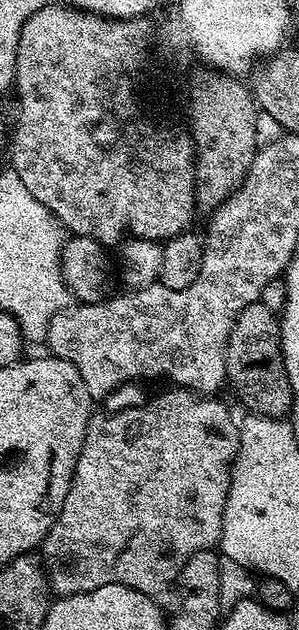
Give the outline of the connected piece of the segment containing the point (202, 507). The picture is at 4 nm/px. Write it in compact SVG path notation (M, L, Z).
M168 389L172 391L164 391L161 395L156 395L153 399L148 399L145 403L136 403L133 407L128 409L122 409L120 411L112 411L110 413L102 413L100 409L93 410L92 419L86 425L86 437L82 441L82 449L78 453L78 465L74 469L74 477L70 481L70 489L66 493L66 501L62 501L62 509L58 513L58 517L54 521L54 525L46 533L42 544L42 562L44 565L44 571L48 575L49 588L57 596L63 597L65 595L77 595L78 593L90 593L94 589L102 589L102 585L126 585L127 587L133 587L138 589L138 593L142 593L146 597L150 597L150 601L154 601L160 606L160 610L165 613L175 613L180 608L180 596L181 592L178 590L178 584L180 582L180 574L182 569L186 565L186 561L190 561L190 557L194 557L194 553L199 551L213 550L219 544L220 534L222 533L222 517L224 516L224 510L226 509L226 497L228 496L228 490L230 489L230 477L232 476L232 462L236 460L236 454L240 448L240 440L242 438L242 431L236 428L236 423L232 420L232 415L228 412L228 407L224 403L219 403L216 397L201 397L195 391L185 391L183 389Z

